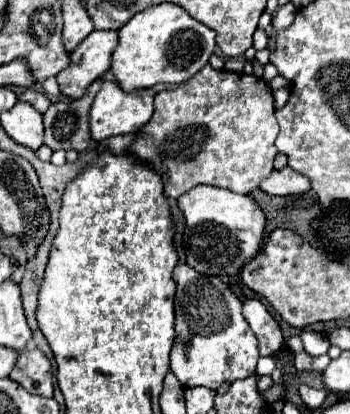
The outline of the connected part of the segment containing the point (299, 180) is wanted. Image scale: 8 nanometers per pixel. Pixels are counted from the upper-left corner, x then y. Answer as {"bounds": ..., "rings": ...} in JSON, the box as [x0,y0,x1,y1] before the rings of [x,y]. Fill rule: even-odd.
{"bounds":[259,166,311,196],"rings":[[[285,166],[283,170],[273,170],[261,184],[259,188],[267,194],[273,196],[289,196],[289,194],[303,194],[311,188],[309,178],[303,174],[295,172],[293,168]]]}

